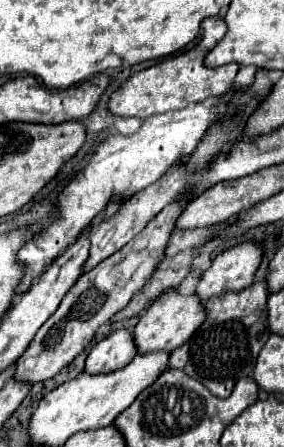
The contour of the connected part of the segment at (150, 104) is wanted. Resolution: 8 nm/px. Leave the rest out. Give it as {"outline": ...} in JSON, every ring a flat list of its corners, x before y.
{"outline":[[224,17,206,19,202,23,202,37,192,49,188,49,176,57,170,57,146,71,132,75,118,91,114,91,110,95,108,107,112,109,114,115,120,115,120,117,146,119,146,117,152,117,154,113,184,109,190,103,202,103,210,97,226,95,226,91,230,91,234,85,234,77,240,71,240,65,238,63,230,63,230,65,222,65,222,67,204,65,206,53,210,53,210,49,214,49,214,45,218,45,218,41,222,41,224,35,226,35]]}

